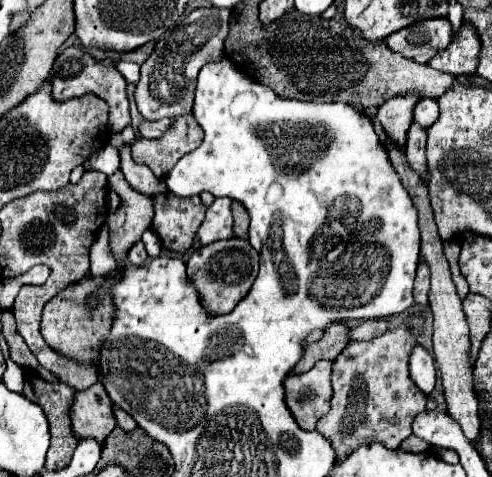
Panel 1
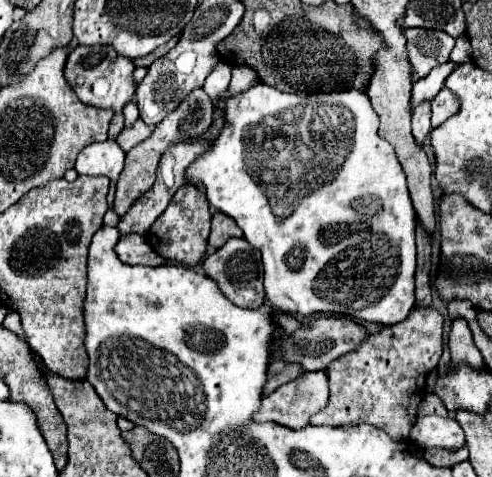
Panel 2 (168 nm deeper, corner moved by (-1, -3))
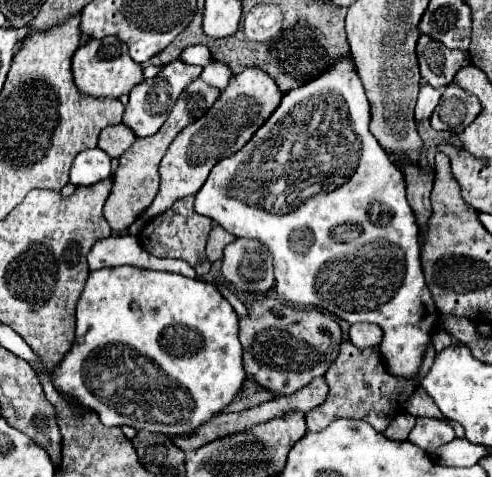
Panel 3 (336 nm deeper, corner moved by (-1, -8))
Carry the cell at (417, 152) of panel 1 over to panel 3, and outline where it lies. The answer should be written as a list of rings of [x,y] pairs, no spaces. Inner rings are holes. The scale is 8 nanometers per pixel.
[[[423,84],[421,86],[421,92],[419,92],[419,100],[417,100],[417,106],[415,106],[415,118],[421,122],[425,118],[431,116],[431,112],[435,110],[437,102],[441,98],[441,92],[429,84]]]

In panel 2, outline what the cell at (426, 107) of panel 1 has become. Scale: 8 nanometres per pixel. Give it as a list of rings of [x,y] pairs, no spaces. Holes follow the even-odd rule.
[[[443,91],[437,93],[437,97],[431,101],[431,123],[433,127],[441,125],[443,121],[447,121],[451,115],[455,115],[459,109],[459,103],[455,99],[455,95],[451,91]]]

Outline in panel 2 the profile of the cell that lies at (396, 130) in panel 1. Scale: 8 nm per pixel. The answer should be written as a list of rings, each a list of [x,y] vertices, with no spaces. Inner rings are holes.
[[[451,61],[435,67],[427,77],[419,79],[413,83],[413,103],[411,107],[417,107],[417,103],[421,103],[421,99],[433,99],[441,89],[443,89],[443,83],[447,79],[447,75],[451,75],[455,71],[457,65],[453,65]]]

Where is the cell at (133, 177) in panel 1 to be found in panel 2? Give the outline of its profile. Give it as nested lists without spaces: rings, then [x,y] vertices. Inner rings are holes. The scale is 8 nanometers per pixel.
[[[134,100],[125,105],[123,109],[124,114],[124,126],[130,127],[139,118],[139,110]]]

